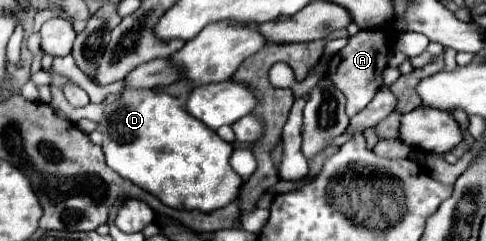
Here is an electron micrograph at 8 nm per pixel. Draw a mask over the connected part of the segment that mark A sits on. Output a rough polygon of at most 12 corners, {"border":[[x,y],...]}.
{"border":[[361,30],[333,56],[329,78],[359,114],[383,86],[391,40]]}

